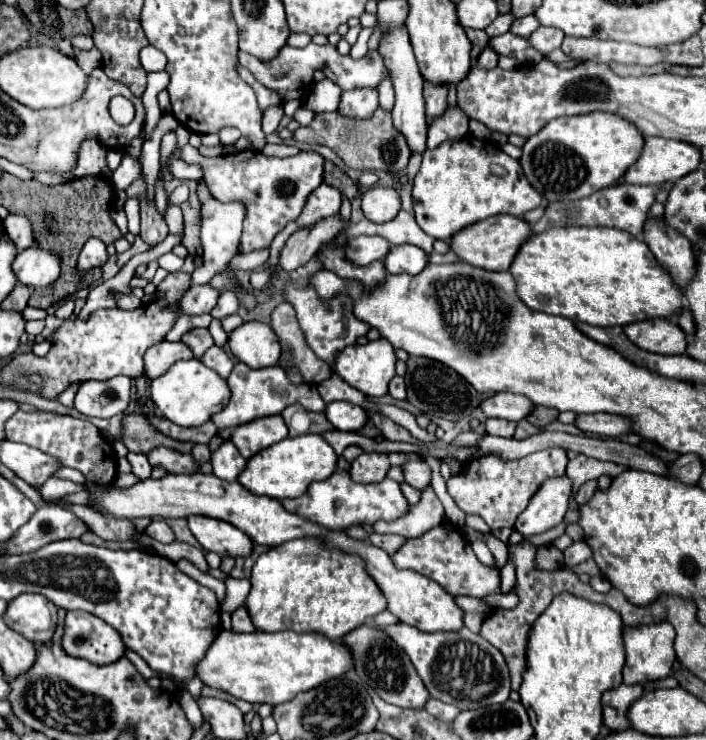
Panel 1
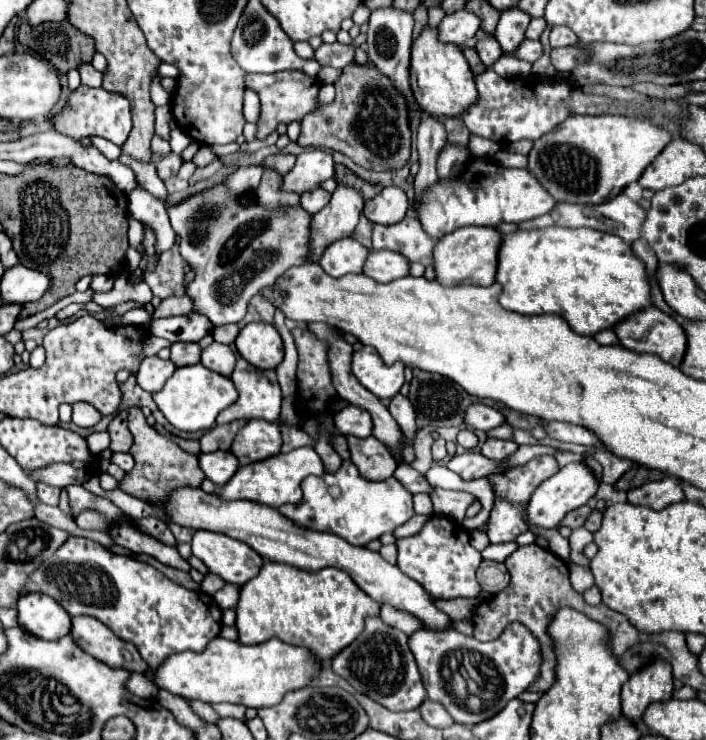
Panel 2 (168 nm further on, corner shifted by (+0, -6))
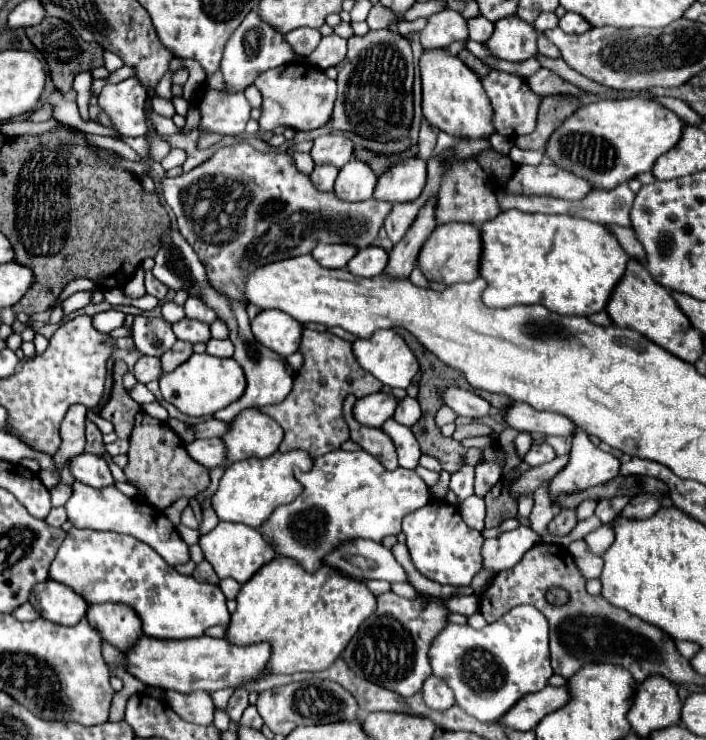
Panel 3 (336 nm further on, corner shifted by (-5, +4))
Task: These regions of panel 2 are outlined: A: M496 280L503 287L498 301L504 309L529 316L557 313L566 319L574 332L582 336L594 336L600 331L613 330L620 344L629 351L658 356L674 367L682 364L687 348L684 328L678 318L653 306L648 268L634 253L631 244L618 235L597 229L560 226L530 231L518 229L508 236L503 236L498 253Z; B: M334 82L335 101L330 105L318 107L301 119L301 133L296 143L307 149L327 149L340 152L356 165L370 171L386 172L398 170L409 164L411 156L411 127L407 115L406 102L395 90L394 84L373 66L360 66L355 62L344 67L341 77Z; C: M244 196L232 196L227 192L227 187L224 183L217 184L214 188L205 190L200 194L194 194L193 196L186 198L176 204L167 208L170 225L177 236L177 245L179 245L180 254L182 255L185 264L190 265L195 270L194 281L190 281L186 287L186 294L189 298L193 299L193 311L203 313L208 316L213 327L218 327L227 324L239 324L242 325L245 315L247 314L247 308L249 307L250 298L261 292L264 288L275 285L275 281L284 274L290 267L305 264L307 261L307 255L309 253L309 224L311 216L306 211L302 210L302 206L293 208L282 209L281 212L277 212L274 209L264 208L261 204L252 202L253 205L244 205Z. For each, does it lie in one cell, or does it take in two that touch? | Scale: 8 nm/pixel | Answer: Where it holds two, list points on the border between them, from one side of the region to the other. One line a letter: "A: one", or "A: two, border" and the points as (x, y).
A: two, border (652, 306), (627, 317), (613, 329)
B: one
C: one

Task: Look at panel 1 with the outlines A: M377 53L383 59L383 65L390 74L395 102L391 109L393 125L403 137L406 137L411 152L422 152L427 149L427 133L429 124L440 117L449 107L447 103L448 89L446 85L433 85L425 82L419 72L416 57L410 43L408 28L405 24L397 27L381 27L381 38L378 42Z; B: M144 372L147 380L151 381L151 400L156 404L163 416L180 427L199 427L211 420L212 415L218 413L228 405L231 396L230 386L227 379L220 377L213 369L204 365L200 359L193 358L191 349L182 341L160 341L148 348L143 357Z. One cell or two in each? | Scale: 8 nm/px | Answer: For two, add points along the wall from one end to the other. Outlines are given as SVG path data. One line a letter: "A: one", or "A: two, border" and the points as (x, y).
A: two, border (424, 81), (422, 96), (424, 100), (425, 121), (428, 124)
B: two, border (192, 358), (177, 360), (166, 372), (150, 380)

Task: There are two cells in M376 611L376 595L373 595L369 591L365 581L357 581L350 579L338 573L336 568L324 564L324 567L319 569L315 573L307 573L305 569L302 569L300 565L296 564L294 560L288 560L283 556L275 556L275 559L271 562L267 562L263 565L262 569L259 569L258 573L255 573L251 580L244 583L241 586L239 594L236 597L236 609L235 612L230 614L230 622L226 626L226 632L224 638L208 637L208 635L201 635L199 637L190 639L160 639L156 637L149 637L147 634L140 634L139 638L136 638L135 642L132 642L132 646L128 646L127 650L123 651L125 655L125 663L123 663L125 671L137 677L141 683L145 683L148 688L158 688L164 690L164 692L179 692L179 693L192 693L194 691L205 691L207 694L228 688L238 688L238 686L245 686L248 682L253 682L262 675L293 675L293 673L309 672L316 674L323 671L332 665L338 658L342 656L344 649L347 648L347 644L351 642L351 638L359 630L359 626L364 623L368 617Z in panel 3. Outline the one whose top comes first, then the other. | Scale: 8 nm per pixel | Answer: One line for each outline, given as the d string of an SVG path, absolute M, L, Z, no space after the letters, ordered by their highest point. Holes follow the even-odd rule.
M275 556L273 561L263 565L251 580L241 586L236 597L236 609L230 614L224 638L229 643L240 646L268 643L270 658L264 674L293 675L301 671L316 674L327 669L342 656L347 644L359 630L359 626L374 611L376 611L376 595L369 591L365 581L360 582L345 577L326 563L318 572L307 573L296 564L296 561Z
M140 634L132 646L123 651L125 671L137 677L148 688L164 692L192 693L205 691L207 694L228 688L245 686L264 675L270 658L270 645L257 643L248 646L233 645L225 638L201 635L190 639L160 639Z

